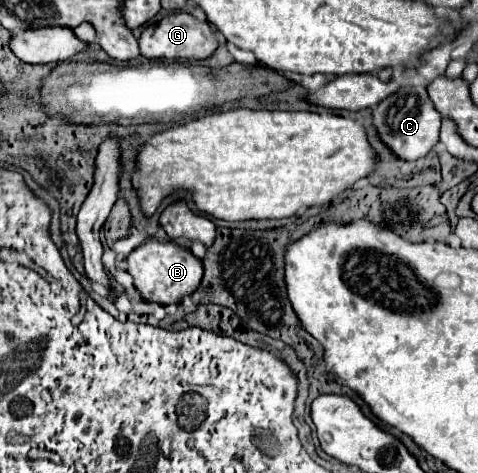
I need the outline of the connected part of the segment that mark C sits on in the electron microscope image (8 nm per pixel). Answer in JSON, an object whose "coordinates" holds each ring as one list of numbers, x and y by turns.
{"coordinates":[[401,87,373,107,373,127,377,129,379,139,385,143,387,149,391,149,397,159,415,161,425,157,437,143,441,117,433,113,433,105,429,105,425,87]]}

